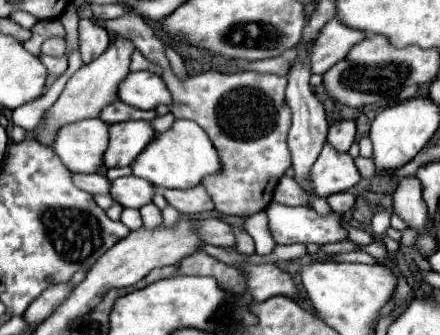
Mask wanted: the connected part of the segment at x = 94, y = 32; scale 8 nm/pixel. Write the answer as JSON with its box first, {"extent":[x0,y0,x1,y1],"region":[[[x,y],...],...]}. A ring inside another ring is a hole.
{"extent":[78,20,108,64],"region":[[[80,20],[78,24],[78,50],[82,54],[82,62],[90,64],[108,48],[108,32],[94,24],[92,20]]]}

